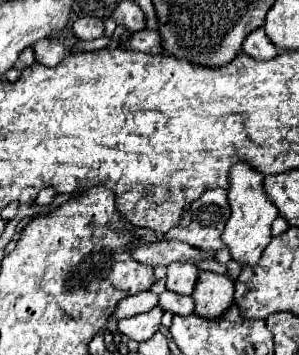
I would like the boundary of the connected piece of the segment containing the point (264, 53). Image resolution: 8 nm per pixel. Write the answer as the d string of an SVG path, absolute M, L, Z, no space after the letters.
M262 27L252 31L244 45L242 45L242 51L258 61L268 61L272 57L276 57L280 53L280 49L274 49L274 45L270 45L270 41L266 41L266 33L262 33Z

